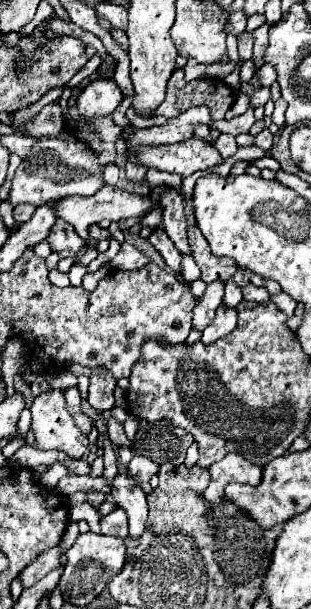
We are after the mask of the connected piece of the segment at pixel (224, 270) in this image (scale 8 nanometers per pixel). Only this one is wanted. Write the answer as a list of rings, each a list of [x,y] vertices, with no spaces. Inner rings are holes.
[[[189,228],[189,246],[191,246],[191,254],[197,262],[197,266],[201,268],[201,280],[203,282],[227,282],[233,278],[233,274],[237,272],[239,266],[235,266],[235,262],[231,258],[219,258],[215,254],[211,254],[207,240],[203,238],[201,230],[197,228]]]

